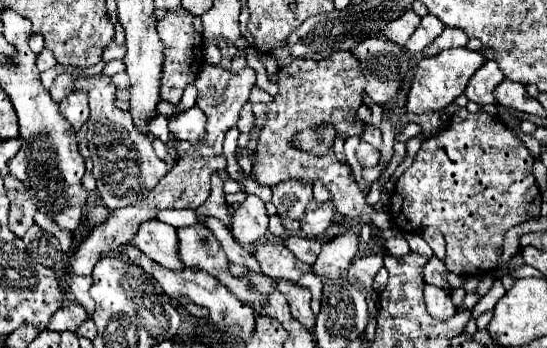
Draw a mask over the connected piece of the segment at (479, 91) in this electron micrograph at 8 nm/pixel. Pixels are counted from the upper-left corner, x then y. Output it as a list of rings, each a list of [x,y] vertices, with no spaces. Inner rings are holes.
[[[486,61],[470,79],[468,87],[466,87],[466,97],[468,101],[474,101],[478,105],[486,105],[486,103],[496,103],[492,91],[498,83],[504,81],[504,75],[500,71],[500,67],[494,61]]]

